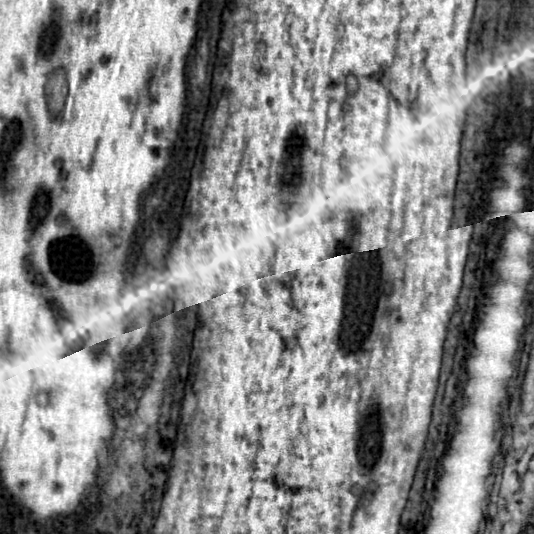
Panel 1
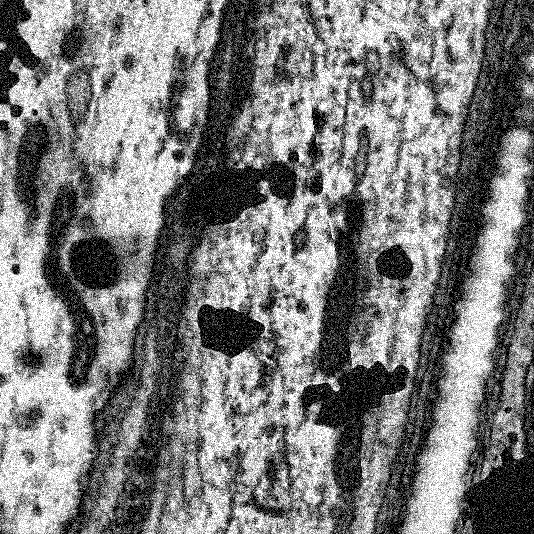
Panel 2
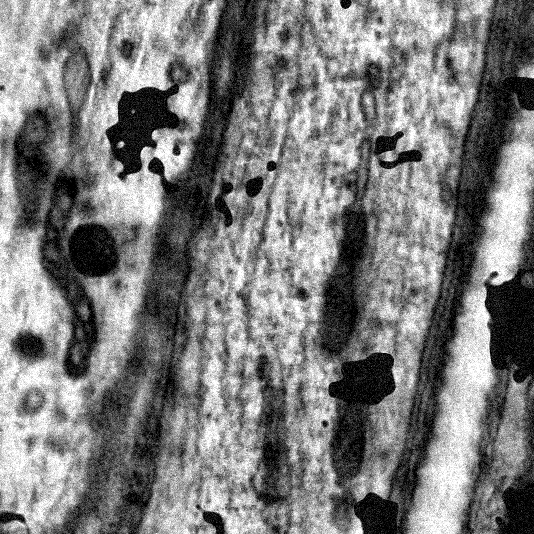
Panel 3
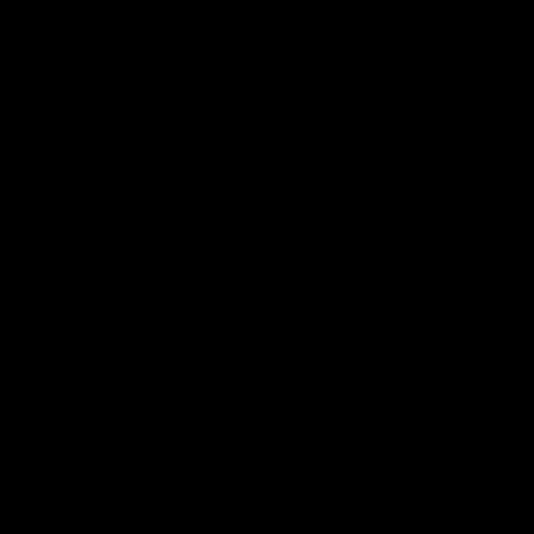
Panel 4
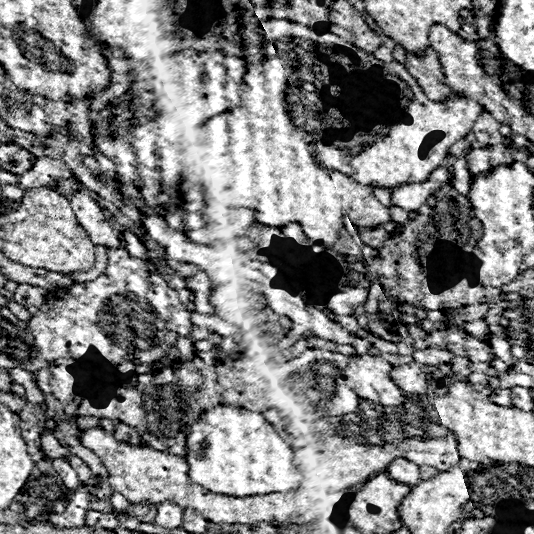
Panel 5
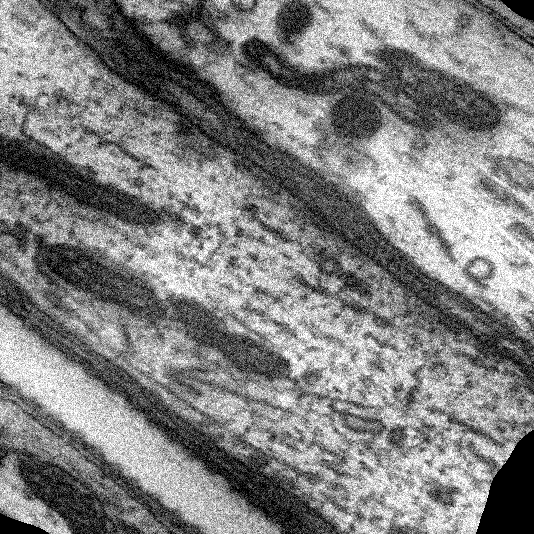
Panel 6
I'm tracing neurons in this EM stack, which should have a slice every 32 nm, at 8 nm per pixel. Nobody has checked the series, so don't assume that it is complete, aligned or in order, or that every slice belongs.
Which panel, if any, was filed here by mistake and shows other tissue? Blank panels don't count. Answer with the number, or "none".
5

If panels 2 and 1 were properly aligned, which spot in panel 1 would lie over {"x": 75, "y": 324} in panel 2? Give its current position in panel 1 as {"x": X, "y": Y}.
{"x": 54, "y": 323}

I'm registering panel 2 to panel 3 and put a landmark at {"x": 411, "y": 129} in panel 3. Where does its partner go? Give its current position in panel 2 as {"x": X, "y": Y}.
{"x": 410, "y": 116}

